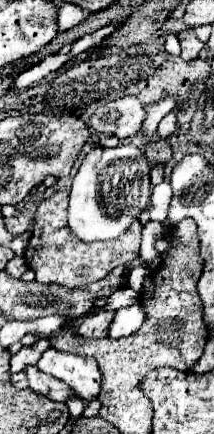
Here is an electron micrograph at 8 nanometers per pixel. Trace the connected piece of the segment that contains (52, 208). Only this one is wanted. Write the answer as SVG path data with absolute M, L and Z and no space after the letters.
M62 190L50 198L46 198L38 206L36 216L34 216L36 226L34 226L32 238L26 246L24 258L26 258L28 268L34 270L38 282L46 282L46 284L56 282L56 284L62 284L68 288L78 288L78 286L102 280L116 266L134 260L139 253L142 224L140 224L140 220L134 220L134 224L130 224L130 228L116 240L84 244L68 228L68 220L66 220L68 196L70 194Z

